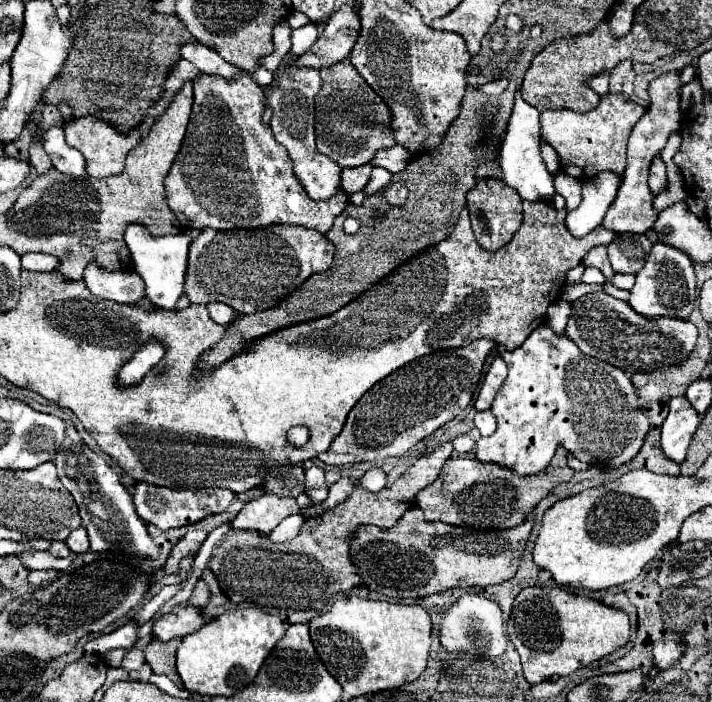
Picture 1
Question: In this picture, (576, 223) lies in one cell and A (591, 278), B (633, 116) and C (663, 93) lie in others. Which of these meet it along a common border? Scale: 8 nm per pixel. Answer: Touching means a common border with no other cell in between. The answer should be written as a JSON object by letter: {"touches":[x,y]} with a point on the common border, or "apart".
{"A":"apart","B":{"touches":[601,172]},"C":{"touches":[612,201]}}

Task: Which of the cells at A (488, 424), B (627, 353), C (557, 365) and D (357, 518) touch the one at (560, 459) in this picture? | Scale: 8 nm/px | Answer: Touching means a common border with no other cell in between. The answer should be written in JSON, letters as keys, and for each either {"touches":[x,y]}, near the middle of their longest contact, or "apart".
{"A":"apart","B":"apart","C":{"touches":[517,472]},"D":{"touches":[431,482]}}

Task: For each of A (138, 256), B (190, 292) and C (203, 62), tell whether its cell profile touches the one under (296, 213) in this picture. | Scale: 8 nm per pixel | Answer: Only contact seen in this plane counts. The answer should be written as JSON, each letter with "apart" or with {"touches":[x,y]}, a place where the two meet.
{"A":{"touches":[191,228]},"B":{"touches":[264,227]},"C":{"touches":[220,74]}}

